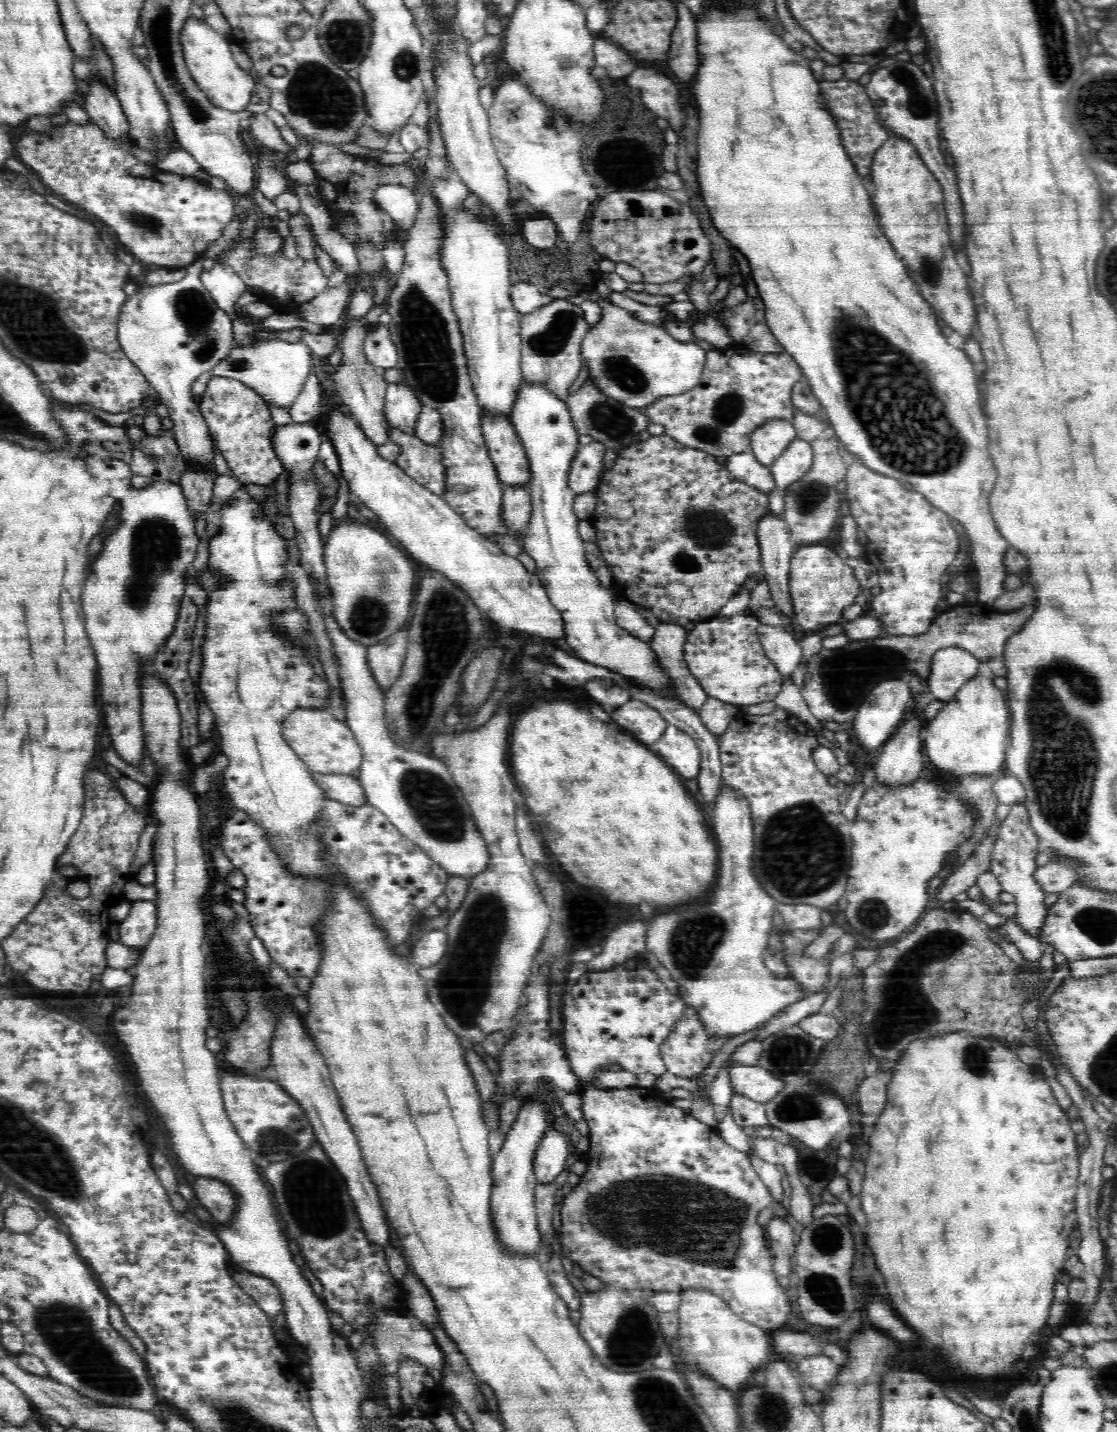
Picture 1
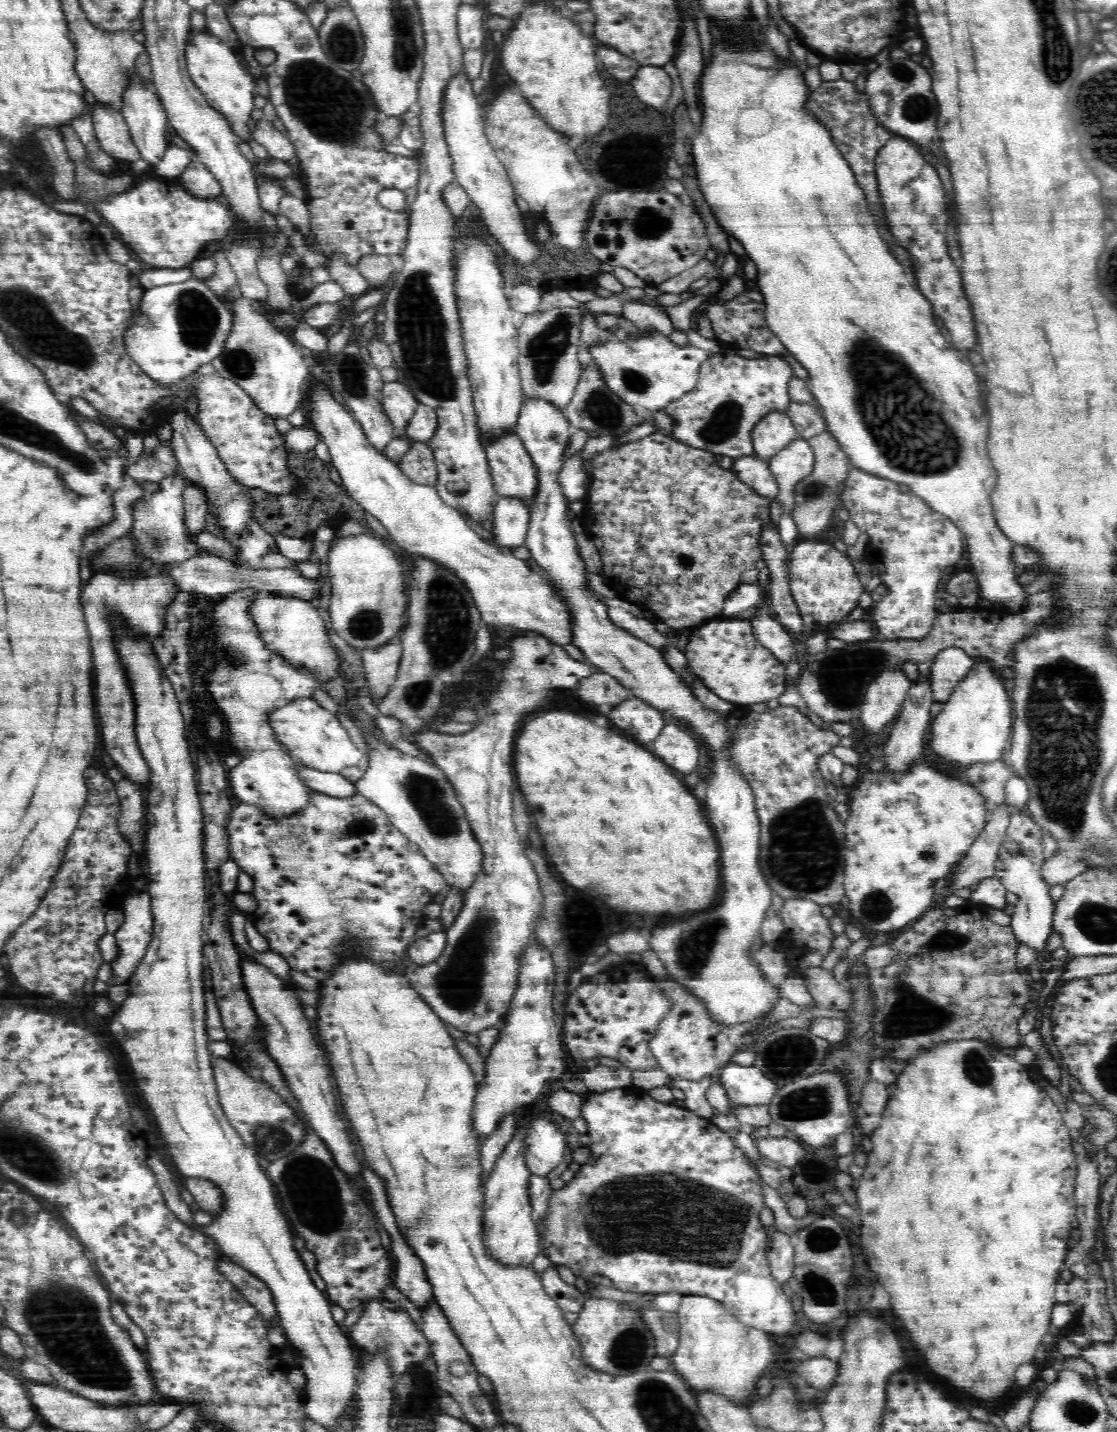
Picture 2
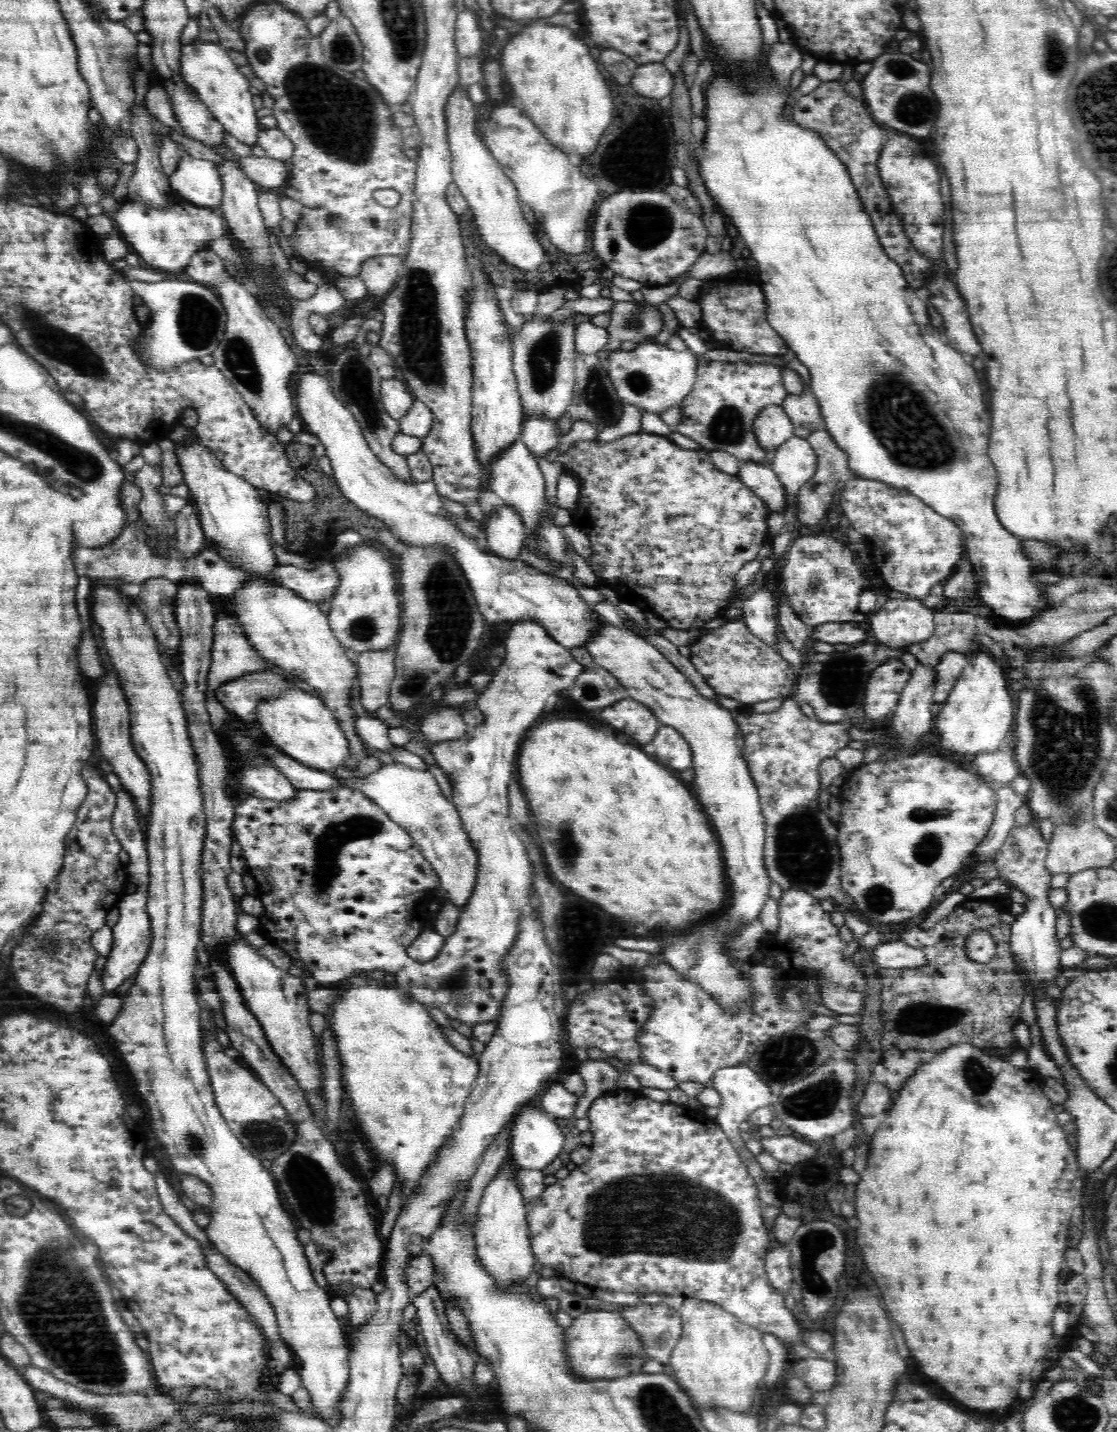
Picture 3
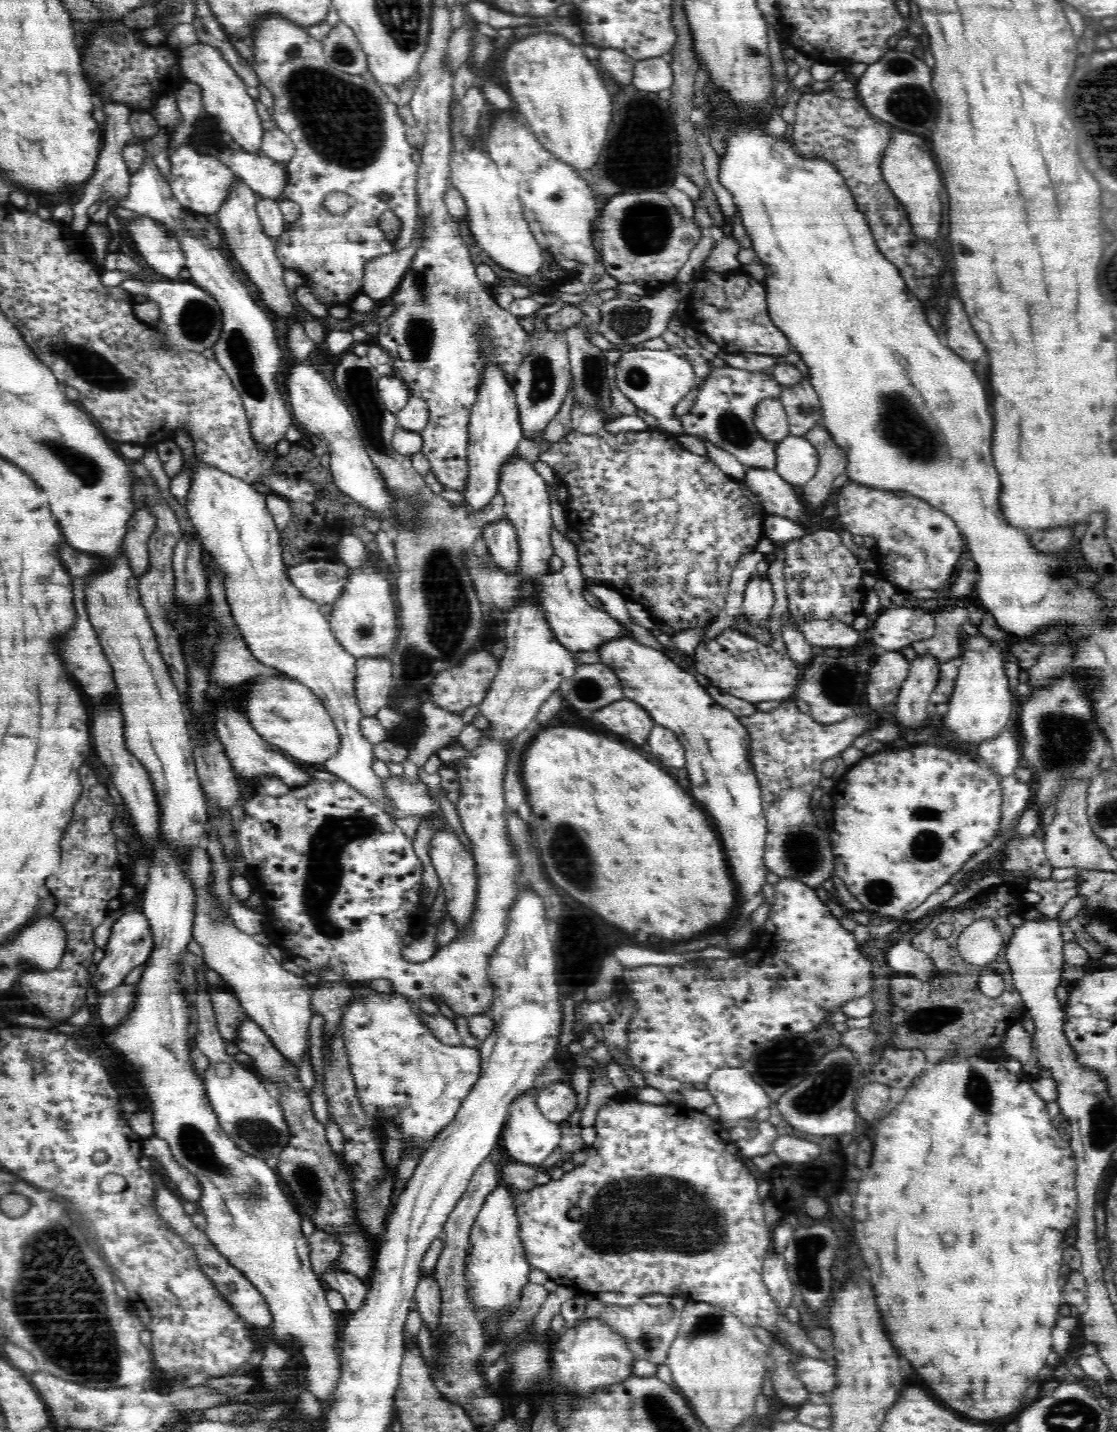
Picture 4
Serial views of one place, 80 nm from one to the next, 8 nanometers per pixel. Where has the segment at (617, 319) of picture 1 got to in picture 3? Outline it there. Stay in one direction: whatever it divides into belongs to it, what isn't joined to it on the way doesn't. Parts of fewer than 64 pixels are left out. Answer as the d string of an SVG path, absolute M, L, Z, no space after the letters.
M653 339L638 342L638 346L632 351L620 348L610 352L604 350L602 357L605 363L607 363L609 379L616 389L617 396L625 404L633 404L642 411L653 412L658 415L664 412L664 410L672 408L672 406L680 406L684 401L684 397L691 393L697 382L698 358L709 358L711 361L743 361L784 366L784 360L778 355L750 354L750 352L719 347L708 349L704 353L694 352L691 349L678 352L678 350L672 350L667 344L656 343Z

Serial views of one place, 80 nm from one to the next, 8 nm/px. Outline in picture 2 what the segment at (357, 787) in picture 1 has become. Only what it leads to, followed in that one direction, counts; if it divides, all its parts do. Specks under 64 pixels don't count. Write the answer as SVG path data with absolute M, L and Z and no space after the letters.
M301 764L300 768L296 768L296 771L300 775L300 781L304 781L314 792L336 796L336 798L359 794L355 784L345 779L340 773L322 772L314 767L310 768Z

